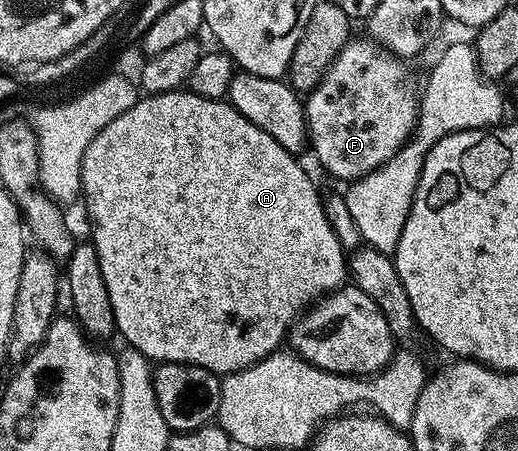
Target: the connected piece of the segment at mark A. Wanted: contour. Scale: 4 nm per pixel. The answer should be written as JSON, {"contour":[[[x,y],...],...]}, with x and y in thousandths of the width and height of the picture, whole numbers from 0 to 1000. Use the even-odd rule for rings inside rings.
{"contour":[[[363,195],[266,215],[263,231],[253,239],[245,239],[245,248],[237,248],[222,266],[214,266],[214,275],[207,275],[207,284],[199,284],[199,293],[191,293],[191,302],[183,302],[183,310],[176,310],[176,319],[160,346],[156,426],[160,450],[164,448],[164,466],[172,472],[172,492],[180,499],[176,534],[180,548],[191,559],[191,594],[199,594],[199,621],[207,630],[207,656],[214,656],[218,721],[224,738],[228,743],[236,741],[243,749],[239,756],[247,765],[261,769],[268,780],[276,780],[280,794],[303,807],[313,803],[351,803],[363,812],[400,816],[405,825],[421,834],[452,829],[456,820],[475,820],[481,812],[490,812],[500,798],[514,794],[517,785],[537,783],[552,756],[560,723],[573,712],[583,690],[602,678],[604,672],[620,667],[627,654],[643,650],[645,643],[658,641],[670,616],[670,559],[654,541],[654,532],[631,488],[624,430],[612,424],[610,408],[597,397],[595,381],[573,357],[577,357],[575,344],[566,341],[554,328],[546,328],[523,302],[515,302],[515,293],[508,293],[508,284],[492,284],[492,275],[485,275],[485,266],[477,266],[477,257],[463,253],[440,222],[394,217],[373,206]]]}

